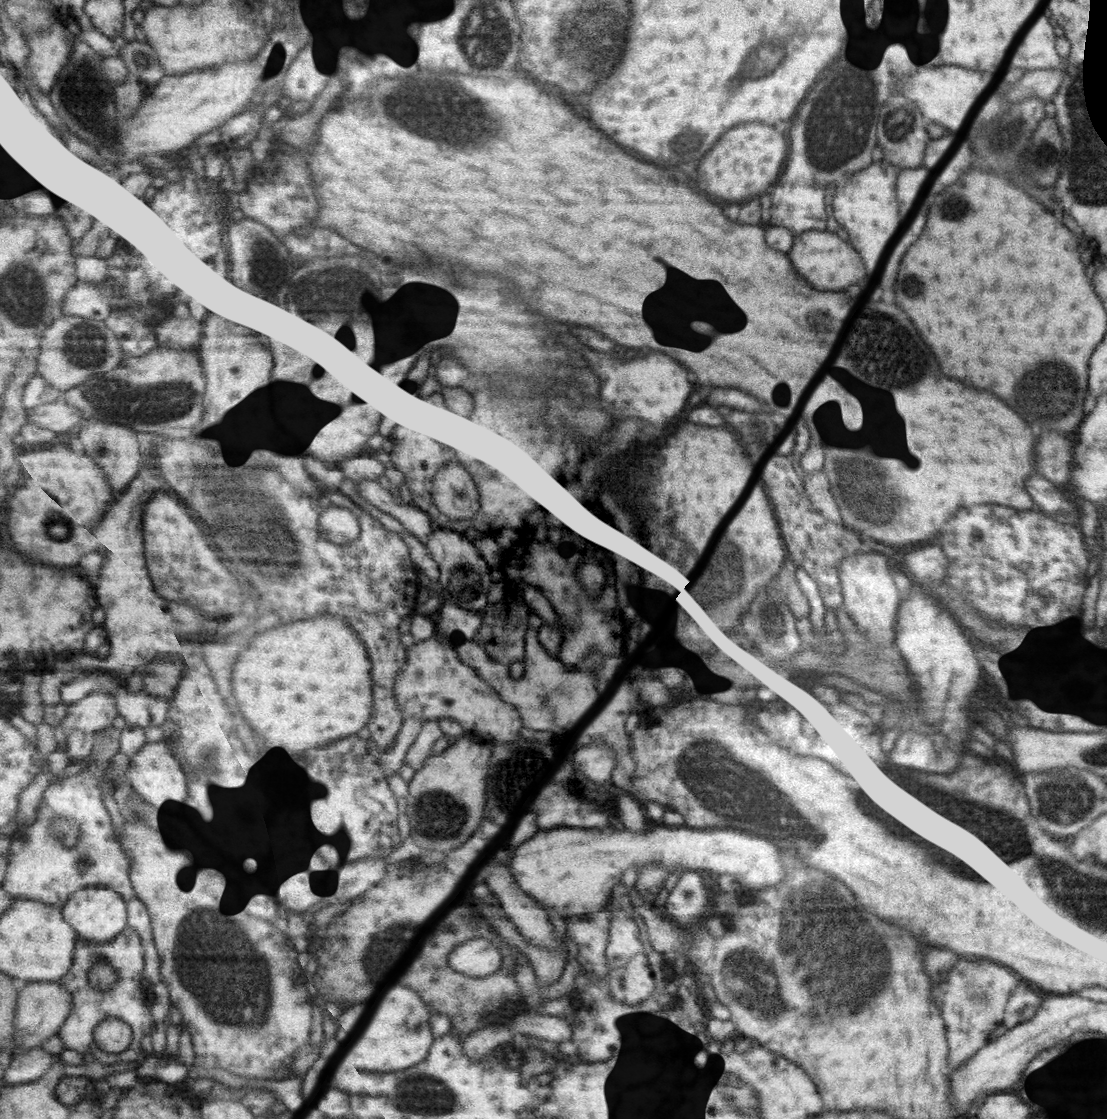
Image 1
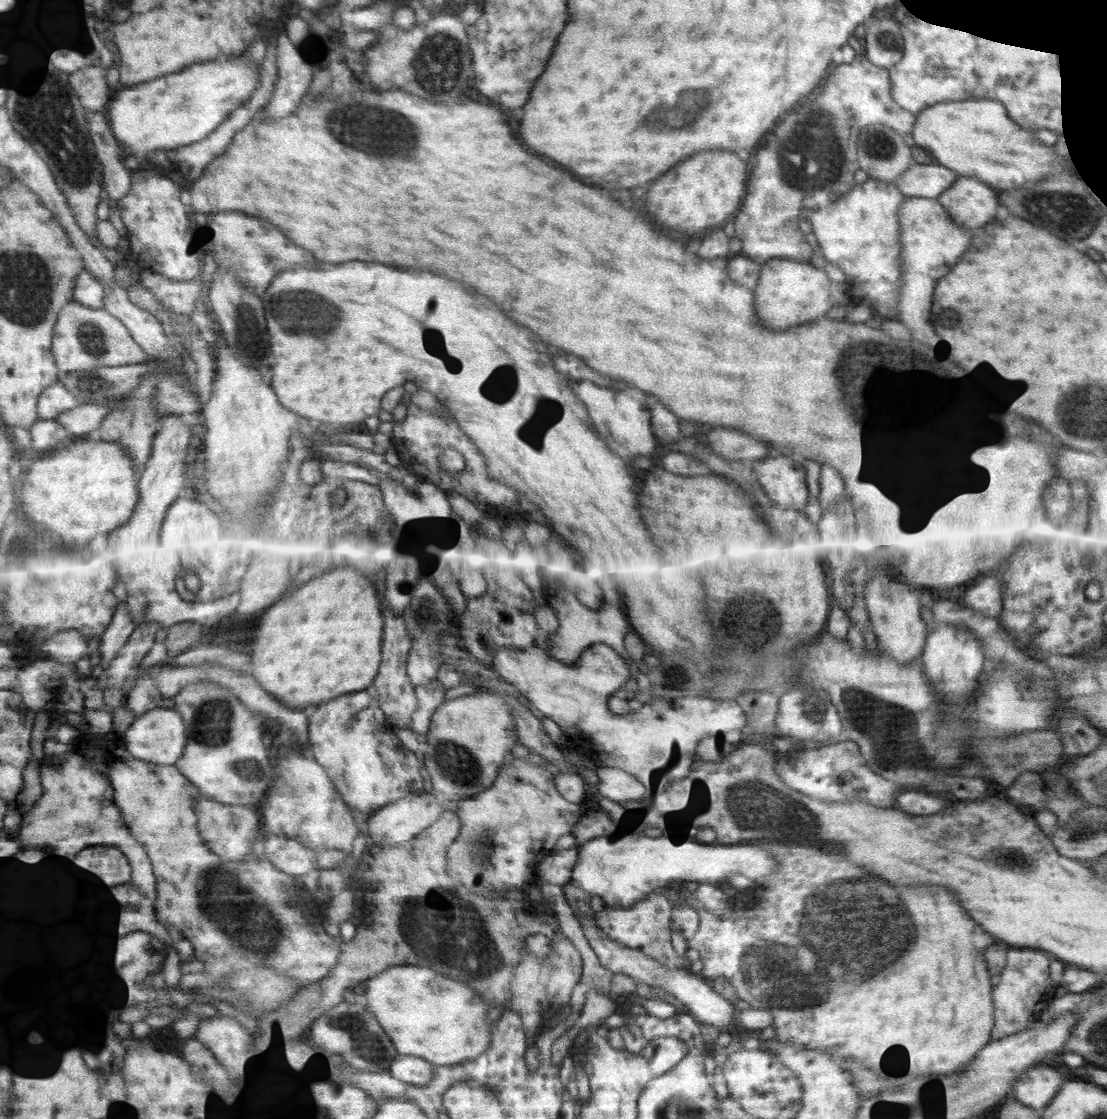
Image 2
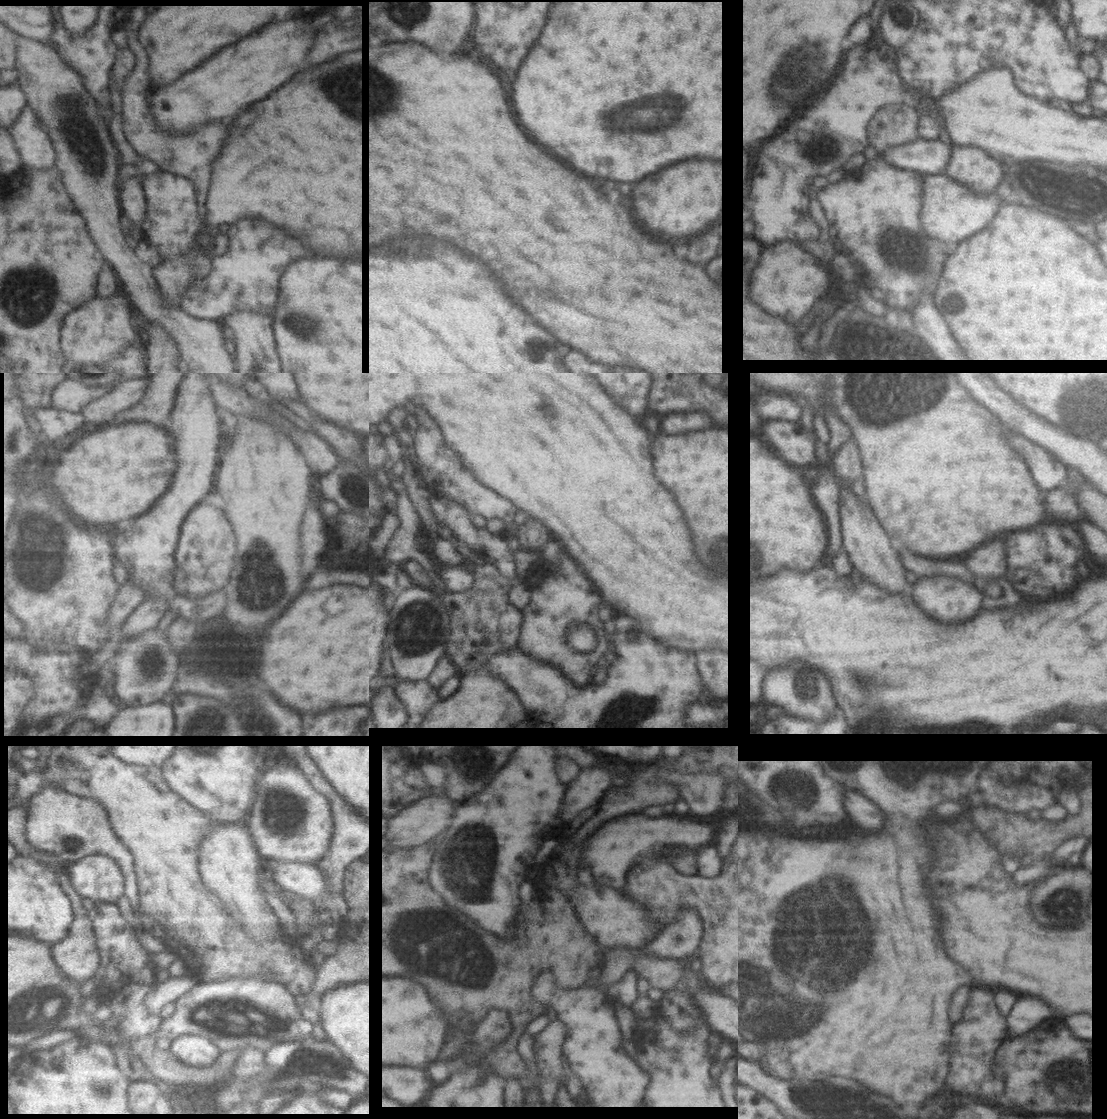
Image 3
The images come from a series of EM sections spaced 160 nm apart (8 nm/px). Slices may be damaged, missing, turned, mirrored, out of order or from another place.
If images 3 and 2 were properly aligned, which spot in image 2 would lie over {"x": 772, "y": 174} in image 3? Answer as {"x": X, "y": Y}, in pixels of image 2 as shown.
{"x": 761, "y": 191}

